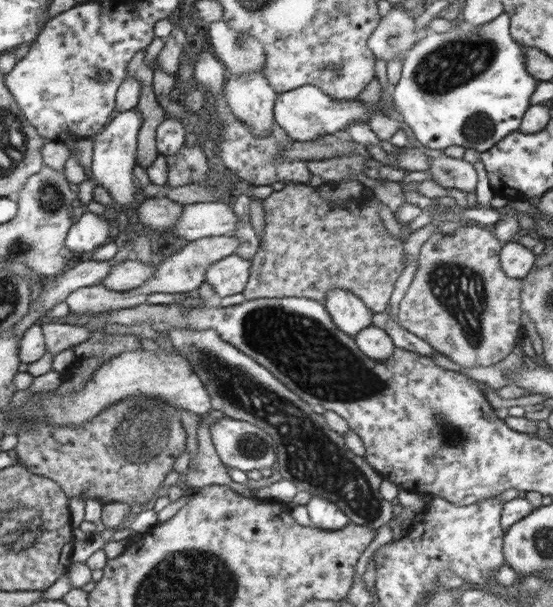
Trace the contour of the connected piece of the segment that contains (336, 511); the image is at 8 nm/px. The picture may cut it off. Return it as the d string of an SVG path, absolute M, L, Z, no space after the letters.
M318 496L309 497L306 505L307 514L312 528L320 528L325 531L336 531L346 527L349 523L348 517L341 512L337 505L330 503Z

